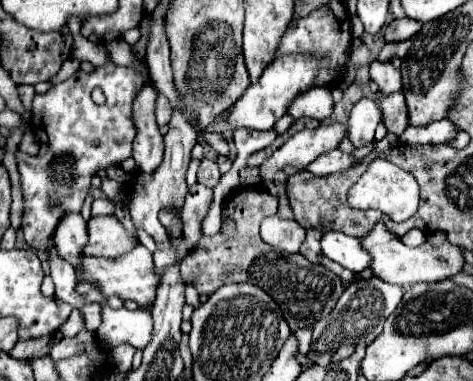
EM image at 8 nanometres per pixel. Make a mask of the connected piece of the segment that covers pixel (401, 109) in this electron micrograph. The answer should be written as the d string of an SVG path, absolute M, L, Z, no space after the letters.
M380 92L376 94L378 96L378 102L380 102L380 108L384 112L384 124L388 128L388 132L400 136L408 126L408 106L406 106L406 100L404 100L404 94L398 92L394 96L380 96Z

